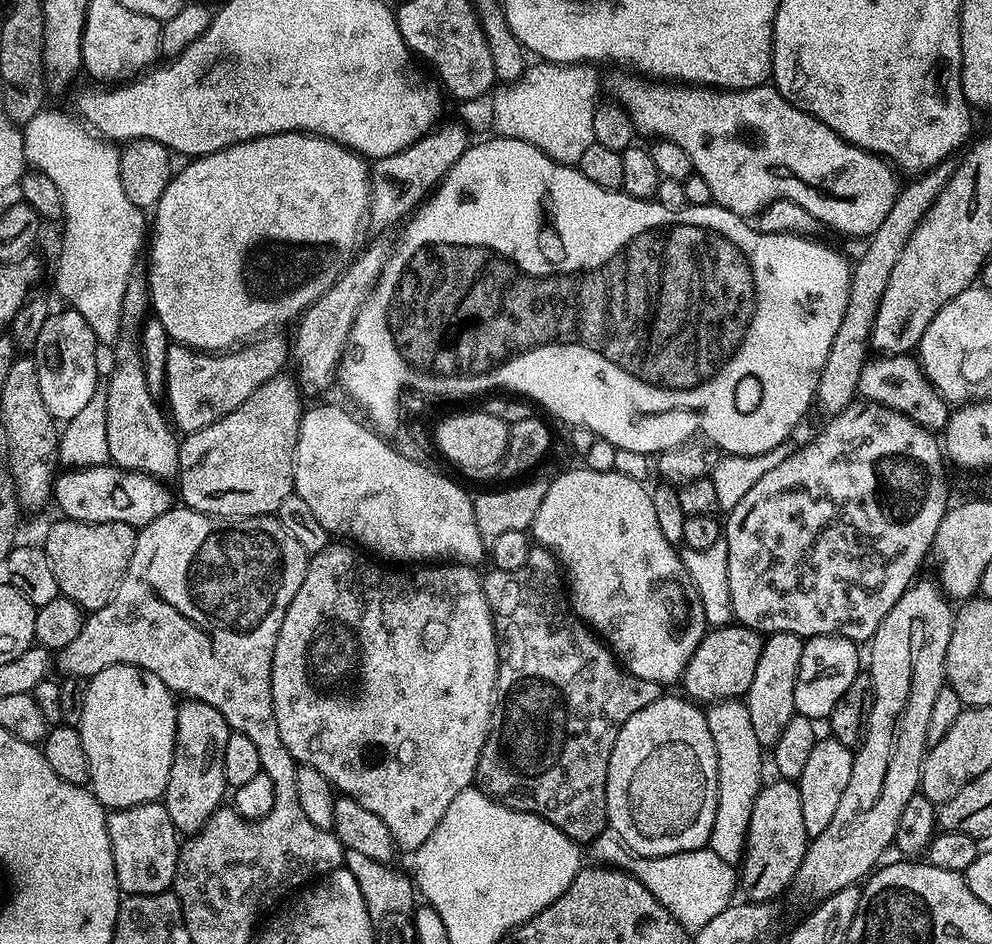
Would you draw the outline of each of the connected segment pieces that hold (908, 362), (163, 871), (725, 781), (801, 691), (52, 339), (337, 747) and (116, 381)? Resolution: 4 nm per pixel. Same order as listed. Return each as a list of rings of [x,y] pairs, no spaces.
[[[894,354],[887,358],[888,360],[865,363],[859,378],[859,397],[869,403],[880,404],[884,408],[908,415],[929,431],[943,431],[950,415],[947,401],[925,379],[919,361],[908,354]]]
[[[163,803],[139,804],[107,813],[108,837],[114,858],[116,881],[128,896],[153,896],[167,892],[176,879],[181,837]]]
[[[724,698],[713,704],[716,705],[712,709],[707,709],[706,719],[716,747],[718,803],[710,847],[714,854],[718,854],[718,858],[722,858],[727,864],[735,865],[742,856],[752,813],[752,801],[758,791],[758,783],[756,784],[752,775],[760,768],[762,742],[754,734],[747,703],[736,698]]]
[[[810,636],[804,640],[794,686],[794,702],[799,715],[813,722],[819,722],[823,716],[824,719],[831,717],[838,698],[842,698],[854,678],[861,675],[860,652],[856,648],[859,647],[844,636]]]
[[[71,310],[53,311],[36,339],[36,377],[38,390],[42,390],[42,402],[50,410],[53,420],[69,422],[94,398],[96,383],[96,348],[98,341],[90,330],[86,318]]]
[[[332,542],[311,553],[306,578],[302,578],[302,586],[298,586],[298,594],[294,594],[294,602],[290,602],[286,618],[282,618],[282,630],[278,630],[274,645],[274,718],[278,722],[278,734],[286,750],[290,750],[297,762],[314,766],[314,770],[318,770],[332,781],[343,795],[354,798],[361,808],[377,815],[401,849],[415,850],[426,842],[426,838],[430,838],[434,826],[438,824],[452,799],[463,788],[473,783],[476,763],[480,757],[480,744],[477,740],[487,729],[490,719],[490,708],[486,700],[484,704],[484,692],[491,693],[496,683],[498,641],[488,603],[484,601],[481,577],[478,572],[476,576],[475,570],[472,569],[475,567],[465,566],[460,562],[444,562],[439,566],[416,566],[413,567],[416,568],[413,572],[403,572],[400,569],[403,567],[389,566],[387,563],[367,558],[372,559],[348,542]]]
[[[127,334],[121,335],[114,345],[114,351],[116,351],[116,369],[113,370],[112,377],[109,378],[108,384],[106,384],[107,401],[105,404],[106,436],[108,438],[111,463],[116,463],[117,465],[113,465],[120,470],[146,472],[149,476],[157,478],[175,477],[180,467],[178,436],[170,427],[169,417],[165,415],[162,408],[162,413],[160,413],[159,406],[152,401],[152,388],[148,385],[147,374],[144,373],[146,371],[144,353],[137,337],[135,340],[134,337],[127,336]]]

